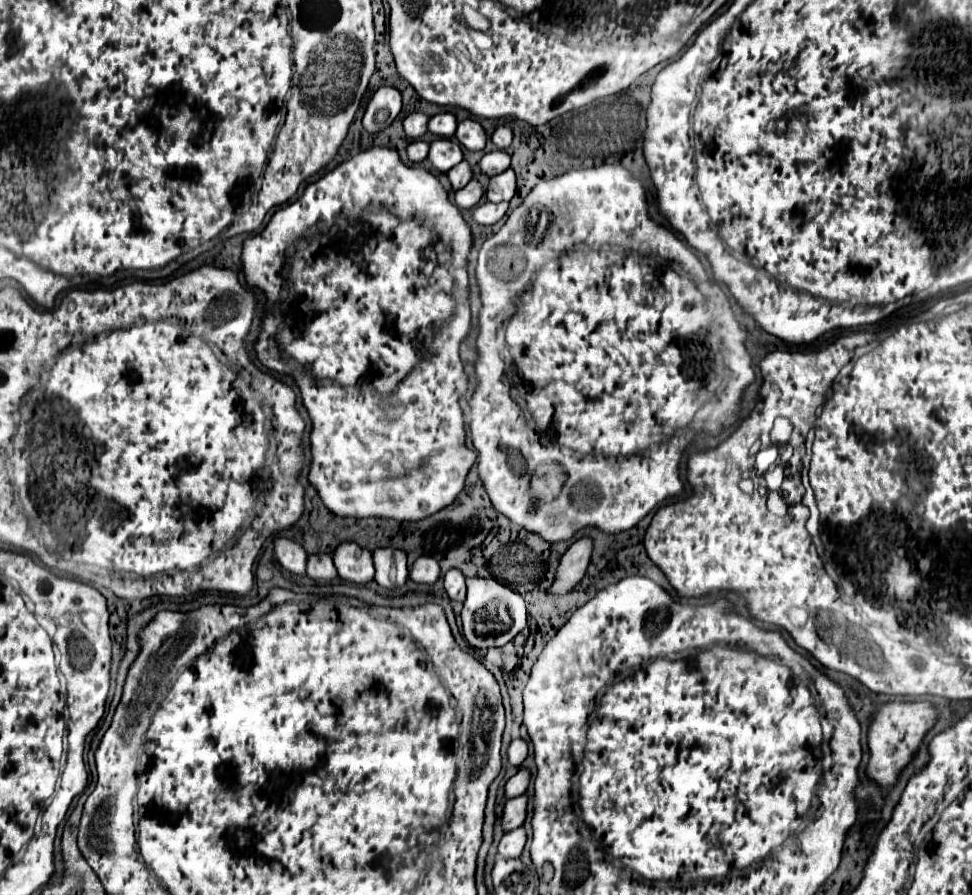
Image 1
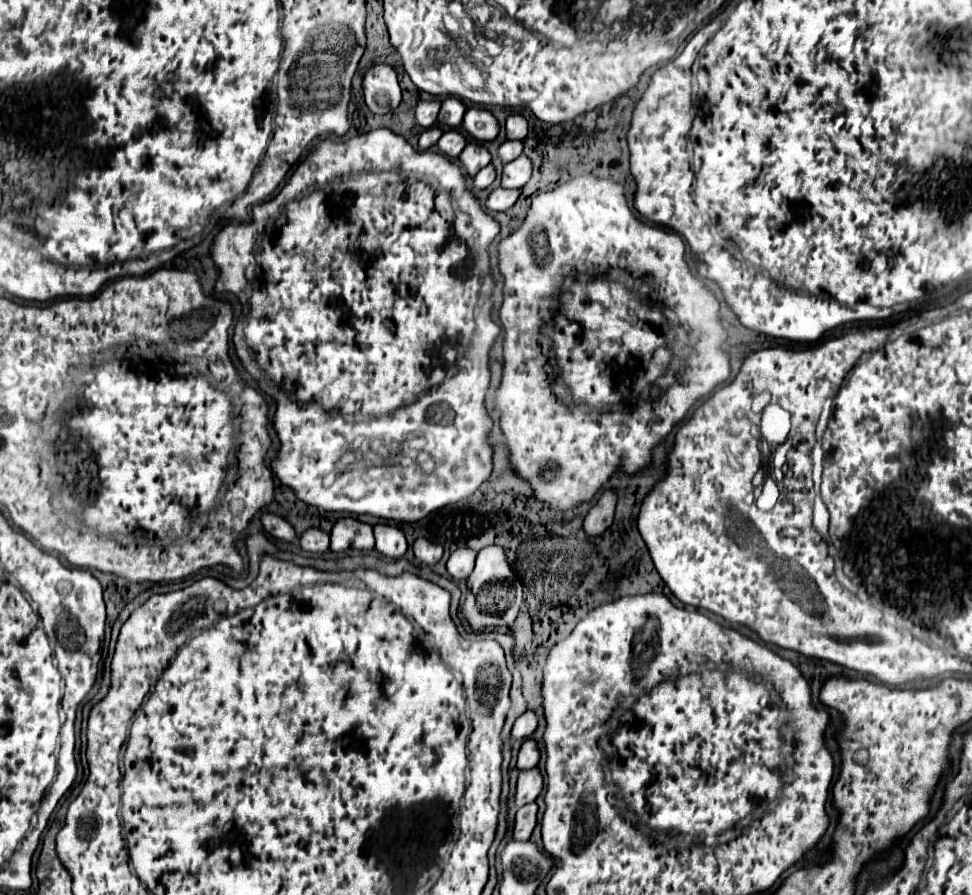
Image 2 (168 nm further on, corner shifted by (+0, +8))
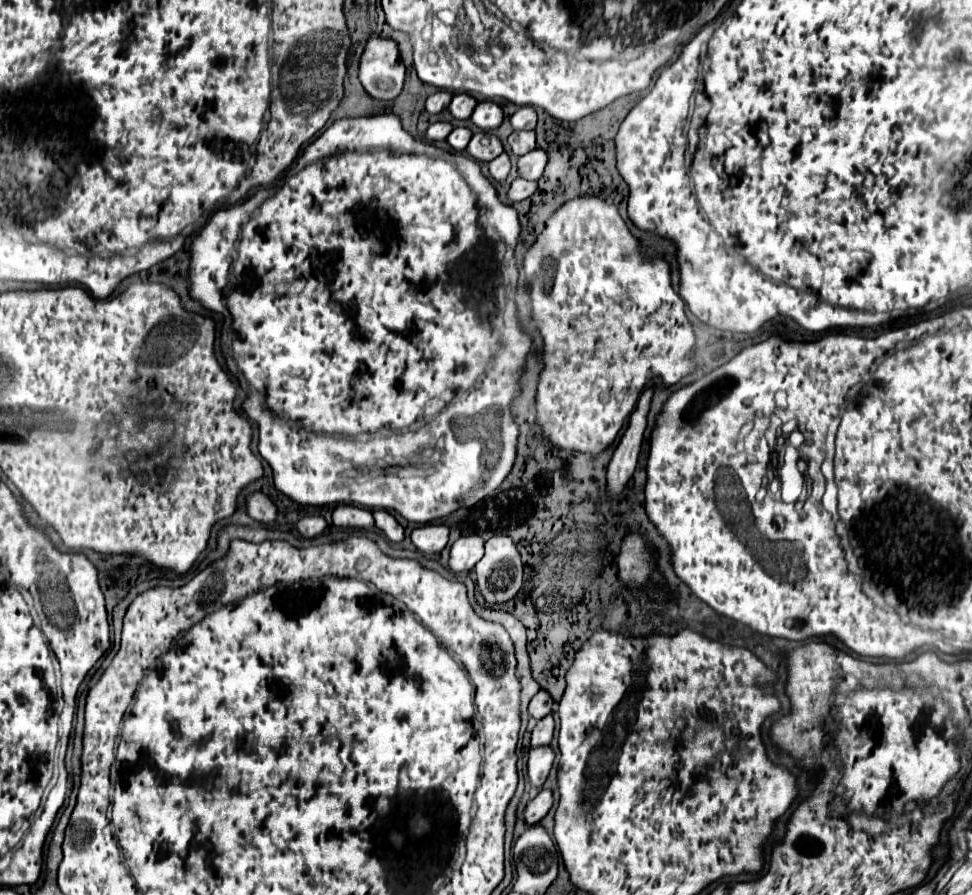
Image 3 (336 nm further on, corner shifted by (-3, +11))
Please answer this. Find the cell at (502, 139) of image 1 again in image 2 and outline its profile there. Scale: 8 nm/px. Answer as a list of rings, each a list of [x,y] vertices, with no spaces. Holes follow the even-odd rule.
[[[509,115],[507,117],[507,139],[525,139],[527,137],[527,119],[523,115]]]

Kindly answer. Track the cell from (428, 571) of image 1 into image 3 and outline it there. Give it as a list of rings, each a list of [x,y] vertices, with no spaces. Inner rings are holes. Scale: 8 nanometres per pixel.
[[[428,524],[416,528],[410,536],[412,544],[424,554],[438,554],[448,544],[448,528],[444,524]]]

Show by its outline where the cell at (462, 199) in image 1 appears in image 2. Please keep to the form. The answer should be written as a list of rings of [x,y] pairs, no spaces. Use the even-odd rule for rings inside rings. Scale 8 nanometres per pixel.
[[[487,165],[487,167],[483,167],[483,169],[475,175],[475,187],[477,187],[477,189],[485,189],[485,187],[489,187],[489,185],[495,181],[495,177],[497,177],[495,167],[493,167],[493,165]]]

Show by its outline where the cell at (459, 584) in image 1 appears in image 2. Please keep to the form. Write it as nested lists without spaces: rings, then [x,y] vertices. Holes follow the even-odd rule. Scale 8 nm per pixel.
[[[455,549],[447,561],[447,571],[455,581],[465,581],[475,565],[477,553],[471,549]]]

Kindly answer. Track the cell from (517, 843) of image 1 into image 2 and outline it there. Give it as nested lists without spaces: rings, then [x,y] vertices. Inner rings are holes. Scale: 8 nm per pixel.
[[[537,803],[523,805],[523,807],[517,811],[515,829],[513,829],[513,839],[517,839],[517,841],[529,841],[531,831],[533,831],[535,825],[537,825],[537,811],[539,811]]]

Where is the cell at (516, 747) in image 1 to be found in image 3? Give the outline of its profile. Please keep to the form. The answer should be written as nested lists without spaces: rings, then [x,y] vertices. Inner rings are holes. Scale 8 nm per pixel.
[[[538,692],[534,696],[534,700],[530,700],[528,704],[528,714],[534,718],[534,720],[542,720],[546,714],[550,714],[550,708],[552,708],[552,700],[550,696],[546,696],[546,692]]]

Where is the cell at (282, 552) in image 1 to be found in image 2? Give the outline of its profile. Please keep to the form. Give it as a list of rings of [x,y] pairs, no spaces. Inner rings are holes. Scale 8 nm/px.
[[[263,513],[261,515],[261,523],[263,523],[263,529],[269,533],[269,535],[273,535],[273,537],[277,537],[277,539],[283,539],[283,541],[287,541],[287,543],[291,543],[293,539],[295,539],[295,531],[293,531],[293,527],[285,521],[285,519],[281,519],[279,515],[273,515],[273,513]]]

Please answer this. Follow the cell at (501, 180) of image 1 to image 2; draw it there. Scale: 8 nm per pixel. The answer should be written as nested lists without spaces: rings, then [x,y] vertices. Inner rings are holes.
[[[521,155],[519,159],[507,163],[503,167],[503,179],[501,179],[501,187],[507,189],[521,189],[525,187],[525,183],[531,179],[531,171],[533,171],[533,163],[529,157]]]

